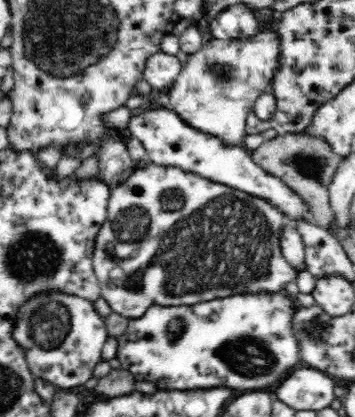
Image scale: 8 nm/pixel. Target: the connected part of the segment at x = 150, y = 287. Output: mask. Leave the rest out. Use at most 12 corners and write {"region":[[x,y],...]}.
{"region":[[151,163],[92,263],[139,319],[297,277],[270,203]]}

